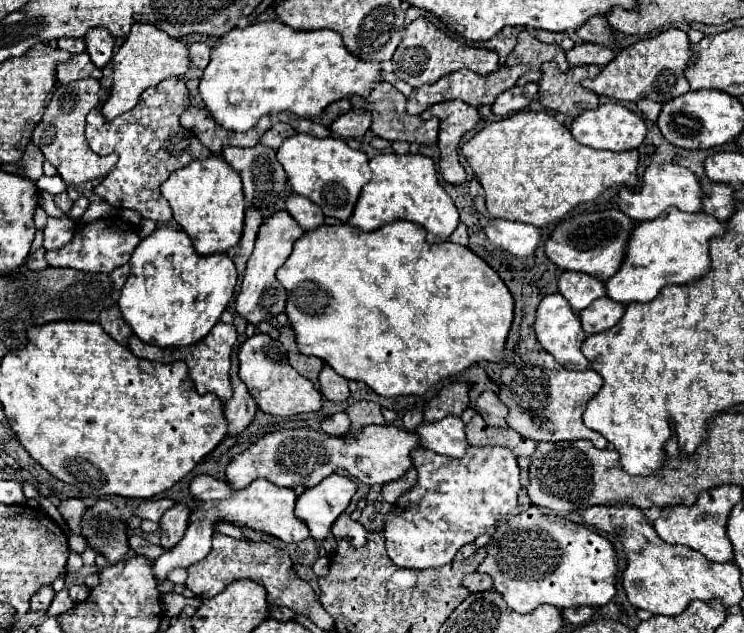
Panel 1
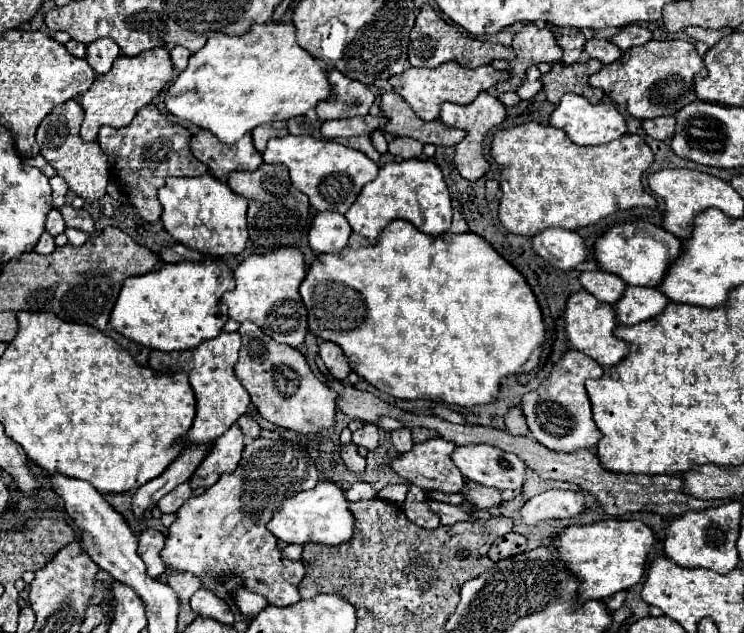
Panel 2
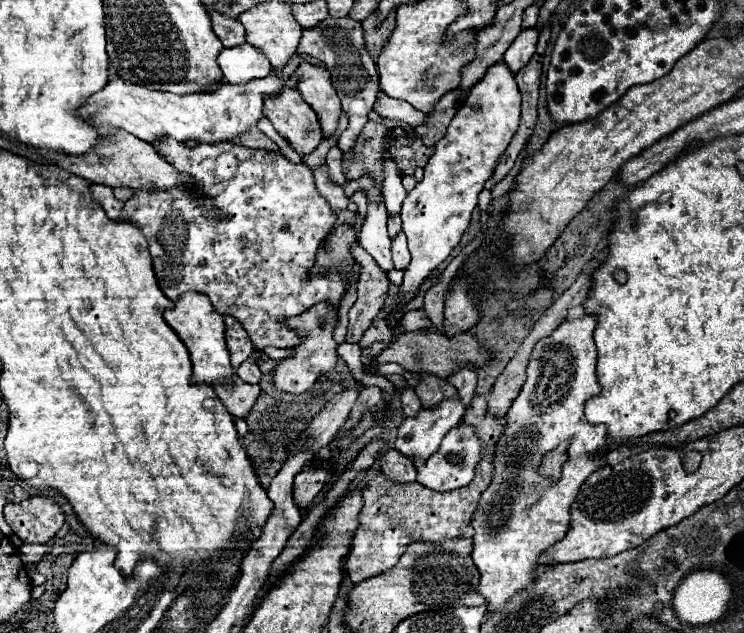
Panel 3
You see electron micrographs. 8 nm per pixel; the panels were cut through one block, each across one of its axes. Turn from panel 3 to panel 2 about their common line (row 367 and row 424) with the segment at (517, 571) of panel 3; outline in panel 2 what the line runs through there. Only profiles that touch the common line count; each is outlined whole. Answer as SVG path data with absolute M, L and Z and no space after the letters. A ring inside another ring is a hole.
M578 350L566 352L562 360L552 368L548 380L544 380L534 392L524 394L522 398L522 412L526 416L532 436L540 444L556 452L576 452L582 448L594 448L600 438L600 430L594 424L584 382L588 378L600 378L602 374L604 370L596 360L588 358Z

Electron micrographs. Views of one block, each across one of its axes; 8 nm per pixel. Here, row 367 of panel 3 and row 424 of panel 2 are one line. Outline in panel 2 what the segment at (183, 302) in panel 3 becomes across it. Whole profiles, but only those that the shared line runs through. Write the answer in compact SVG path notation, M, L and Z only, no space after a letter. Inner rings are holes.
M220 332L212 340L204 340L200 346L184 352L150 352L150 368L154 372L184 372L192 384L196 396L196 416L194 424L184 436L184 448L192 444L212 444L218 436L222 436L242 414L250 410L250 396L242 388L240 380L236 380L234 364L238 360L238 350L242 346L238 332Z

